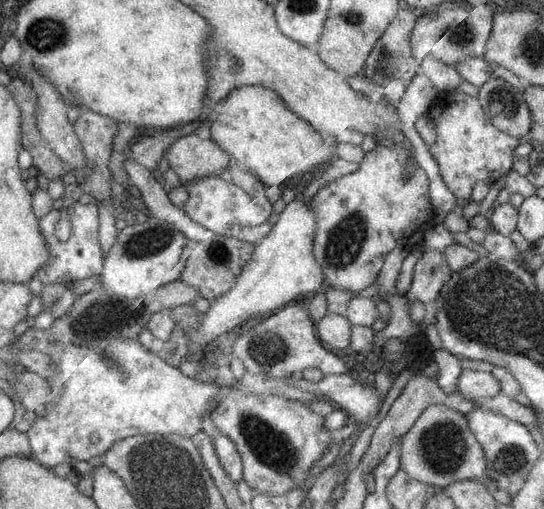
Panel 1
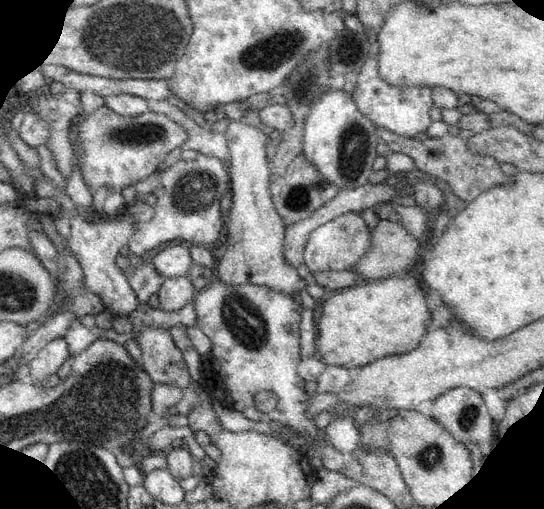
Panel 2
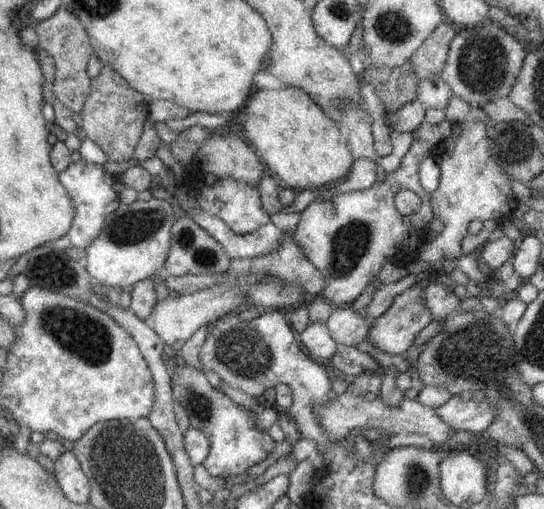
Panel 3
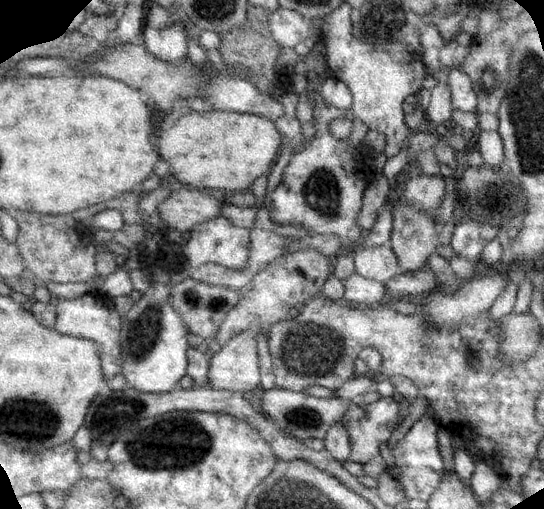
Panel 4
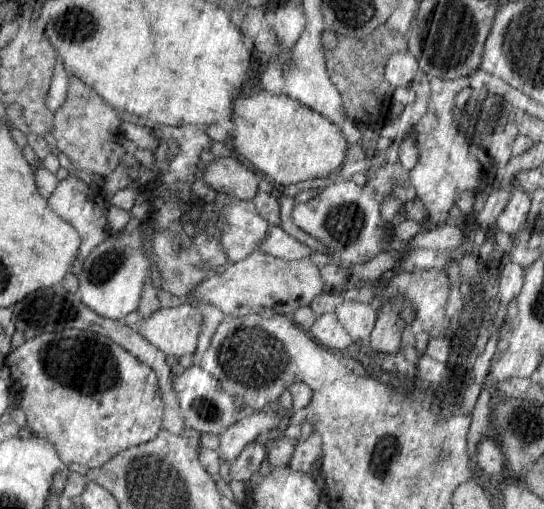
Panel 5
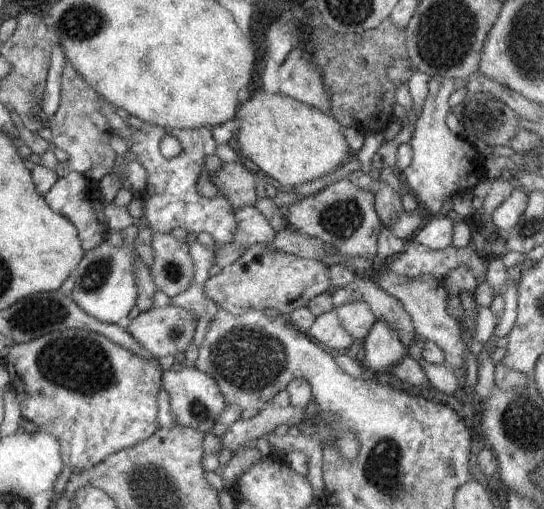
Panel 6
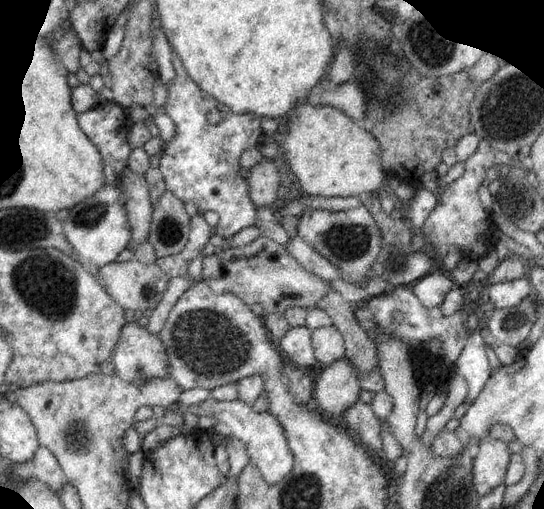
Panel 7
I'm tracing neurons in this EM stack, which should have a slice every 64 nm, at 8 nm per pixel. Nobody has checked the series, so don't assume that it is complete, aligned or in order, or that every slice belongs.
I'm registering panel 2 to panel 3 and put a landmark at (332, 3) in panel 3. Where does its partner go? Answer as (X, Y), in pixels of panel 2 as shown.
(477, 411)

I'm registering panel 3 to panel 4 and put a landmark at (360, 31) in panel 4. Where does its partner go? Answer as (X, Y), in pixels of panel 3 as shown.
(483, 140)

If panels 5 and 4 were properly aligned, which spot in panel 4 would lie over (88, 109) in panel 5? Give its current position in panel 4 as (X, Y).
(39, 227)

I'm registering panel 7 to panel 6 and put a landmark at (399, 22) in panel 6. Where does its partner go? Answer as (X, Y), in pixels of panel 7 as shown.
(473, 82)

